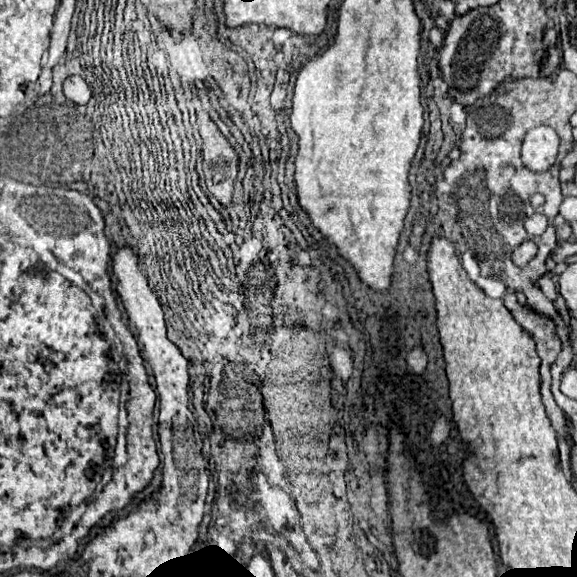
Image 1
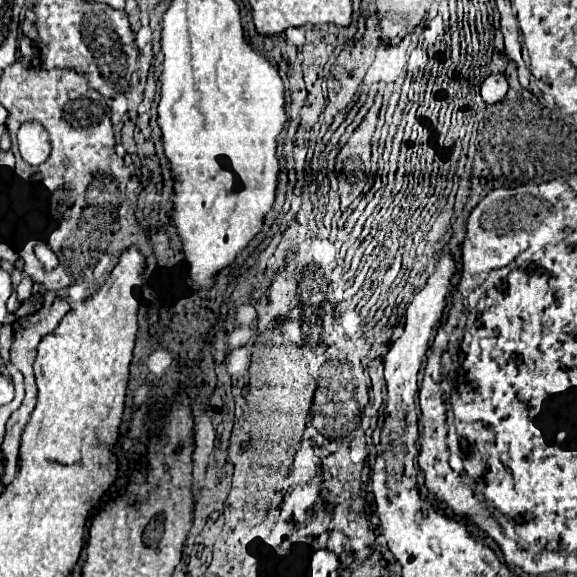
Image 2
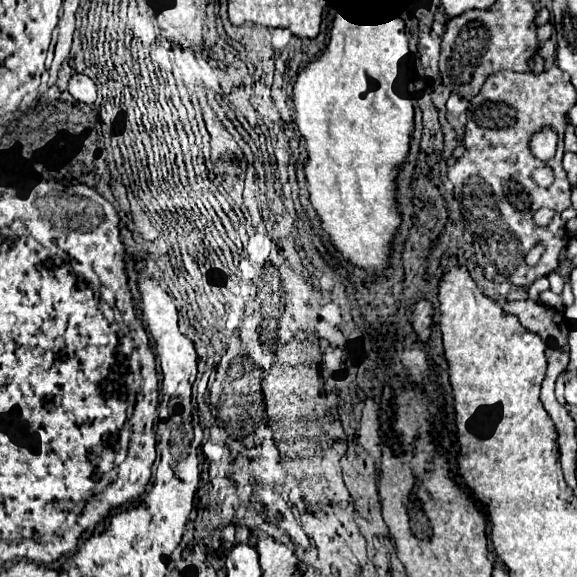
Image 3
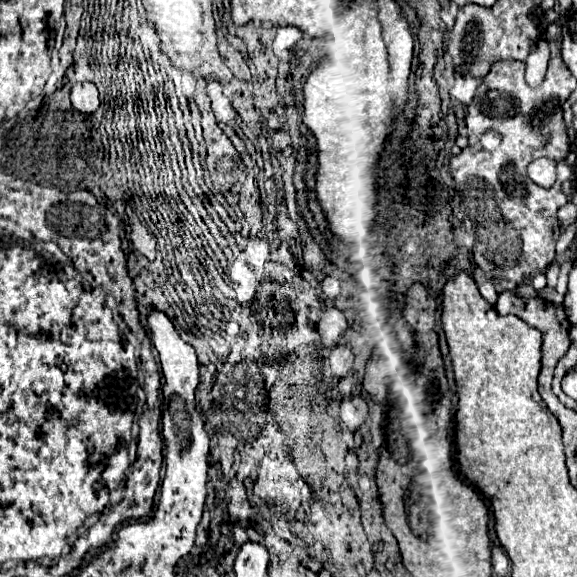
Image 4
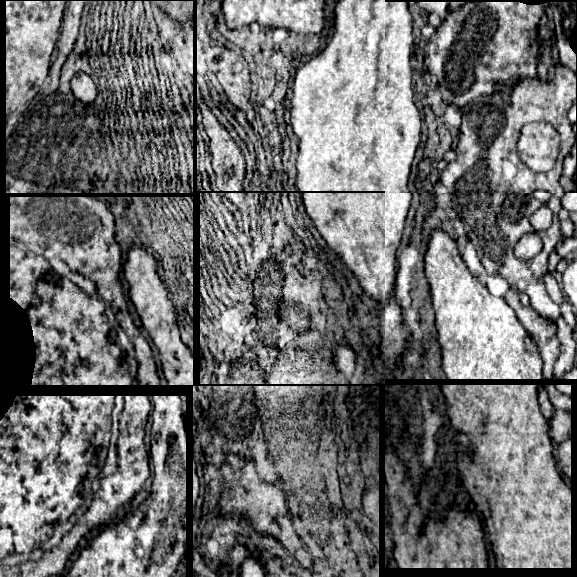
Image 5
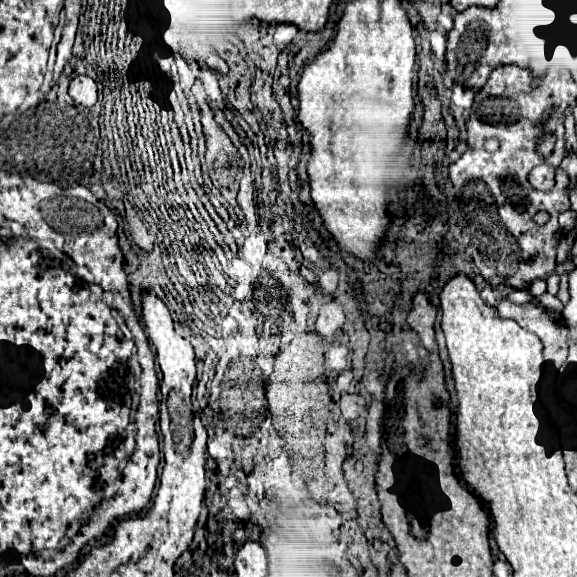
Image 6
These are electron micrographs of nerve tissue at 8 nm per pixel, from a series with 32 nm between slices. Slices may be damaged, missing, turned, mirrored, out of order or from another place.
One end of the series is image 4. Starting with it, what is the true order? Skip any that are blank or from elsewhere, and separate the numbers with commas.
4, 6, 3, 2, 1, 5

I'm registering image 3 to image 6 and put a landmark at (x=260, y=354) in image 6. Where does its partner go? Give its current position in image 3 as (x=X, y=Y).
(x=261, y=353)

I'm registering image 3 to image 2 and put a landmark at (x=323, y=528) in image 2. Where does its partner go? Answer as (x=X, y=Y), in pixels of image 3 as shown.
(x=243, y=527)

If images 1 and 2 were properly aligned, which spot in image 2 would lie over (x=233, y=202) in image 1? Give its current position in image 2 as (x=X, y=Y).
(x=338, y=203)

